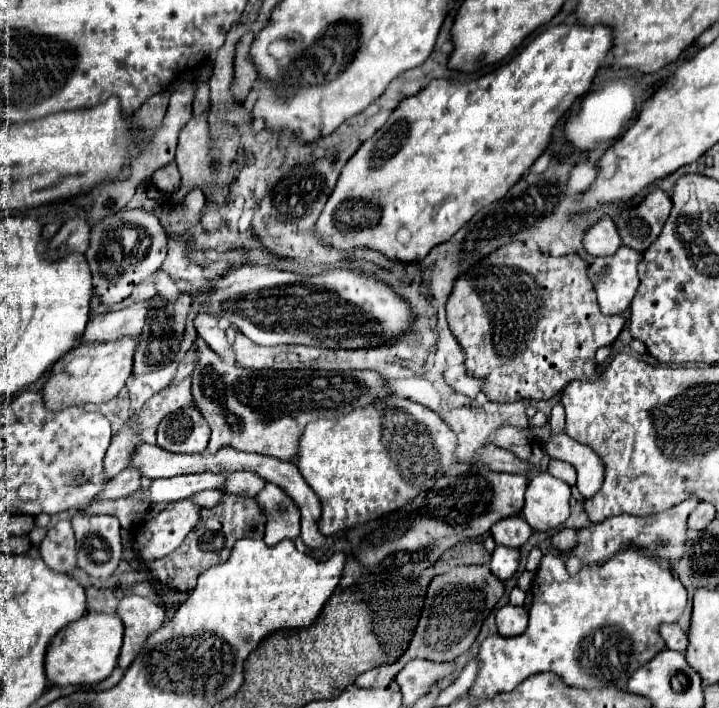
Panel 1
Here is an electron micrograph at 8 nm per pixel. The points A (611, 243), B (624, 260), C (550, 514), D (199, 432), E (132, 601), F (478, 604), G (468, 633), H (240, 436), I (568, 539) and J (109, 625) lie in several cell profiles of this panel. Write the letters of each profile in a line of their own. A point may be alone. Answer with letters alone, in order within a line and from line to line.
A
B
C
D
E
F G
H
I
J

